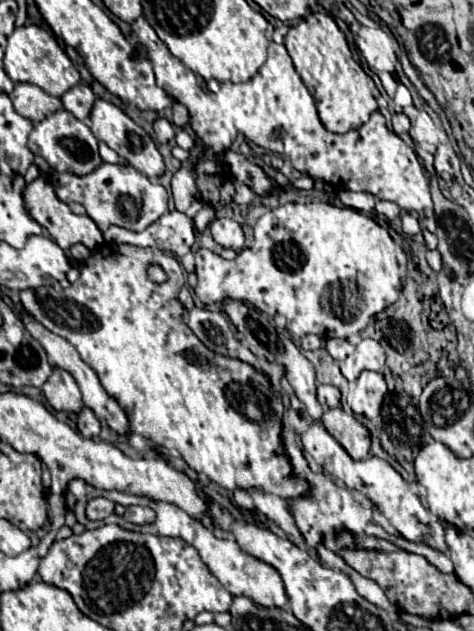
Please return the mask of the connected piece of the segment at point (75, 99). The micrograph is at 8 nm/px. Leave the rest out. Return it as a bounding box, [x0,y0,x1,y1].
[60,82,96,120]

